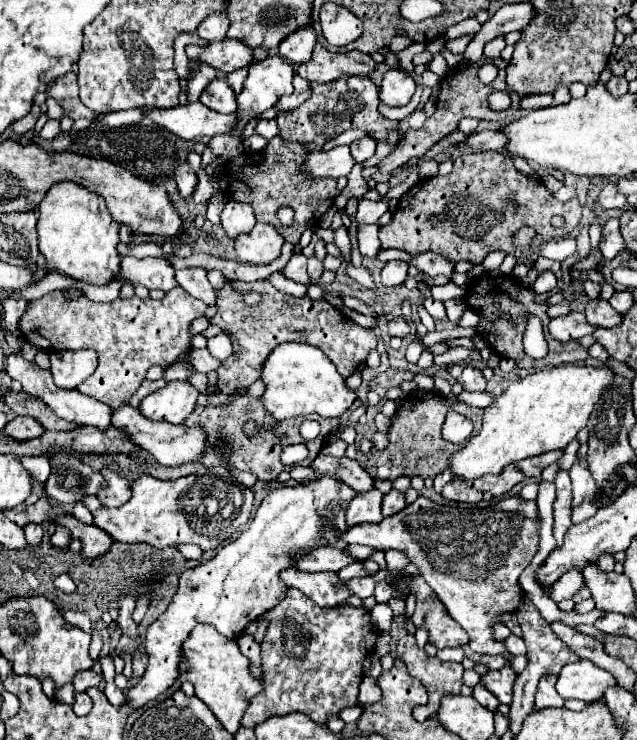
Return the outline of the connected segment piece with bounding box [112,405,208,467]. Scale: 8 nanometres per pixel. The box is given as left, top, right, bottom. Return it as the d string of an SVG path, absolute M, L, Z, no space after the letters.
M124 405L120 409L112 409L112 425L124 429L130 439L140 445L142 449L146 449L150 455L156 457L156 461L160 465L166 467L180 467L186 463L196 463L198 459L204 457L206 451L206 443L208 443L208 435L204 435L204 427L200 425L172 425L172 423L158 423L158 421L150 421L146 417L140 415L138 409Z

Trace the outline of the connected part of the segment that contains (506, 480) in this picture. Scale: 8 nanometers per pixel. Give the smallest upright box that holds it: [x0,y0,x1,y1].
[472,465,524,497]

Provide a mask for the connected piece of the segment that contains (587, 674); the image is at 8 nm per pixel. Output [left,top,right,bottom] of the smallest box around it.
[556,661,616,701]

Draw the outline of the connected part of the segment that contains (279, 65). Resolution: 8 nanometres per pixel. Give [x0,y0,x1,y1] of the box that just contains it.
[228,55,294,137]

